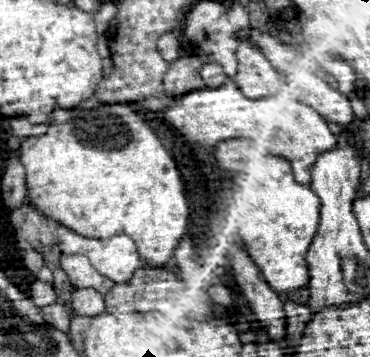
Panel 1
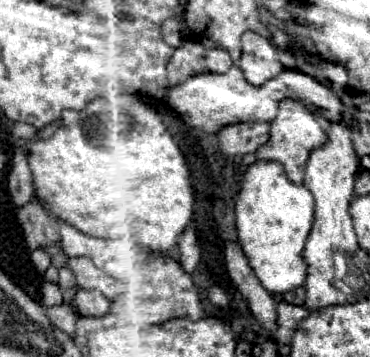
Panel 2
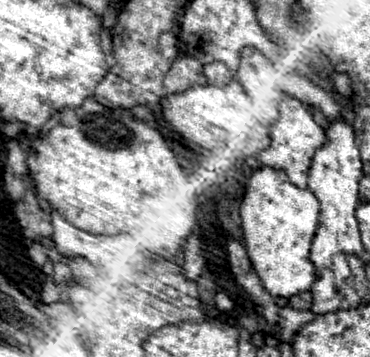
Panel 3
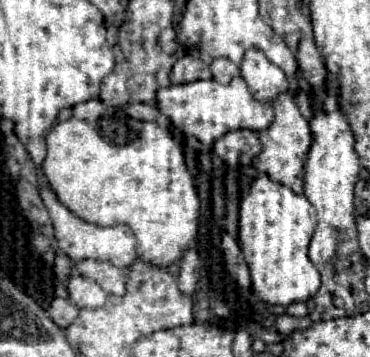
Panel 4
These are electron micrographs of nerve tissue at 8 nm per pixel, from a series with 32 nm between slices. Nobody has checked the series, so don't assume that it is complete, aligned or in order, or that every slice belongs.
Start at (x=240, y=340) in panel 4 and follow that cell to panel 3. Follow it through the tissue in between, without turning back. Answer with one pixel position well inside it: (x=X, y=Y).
(x=248, y=351)

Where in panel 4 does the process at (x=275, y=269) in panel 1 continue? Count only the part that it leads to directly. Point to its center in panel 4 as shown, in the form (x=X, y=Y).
(x=276, y=225)

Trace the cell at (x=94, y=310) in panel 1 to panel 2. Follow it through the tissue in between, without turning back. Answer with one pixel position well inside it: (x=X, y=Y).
(x=89, y=303)

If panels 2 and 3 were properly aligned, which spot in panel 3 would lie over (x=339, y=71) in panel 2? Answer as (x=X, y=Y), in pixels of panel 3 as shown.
(x=343, y=74)

